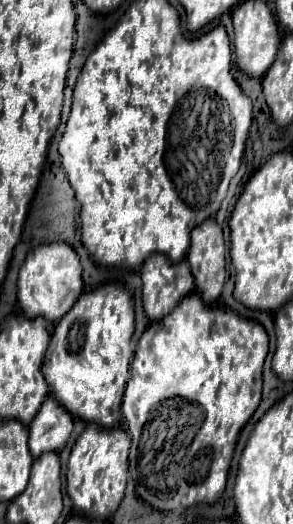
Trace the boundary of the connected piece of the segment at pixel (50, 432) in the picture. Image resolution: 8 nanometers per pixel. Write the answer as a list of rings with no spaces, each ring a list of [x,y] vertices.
[[[50,395],[28,429],[28,447],[34,457],[42,455],[44,451],[60,451],[72,433],[72,415]]]

